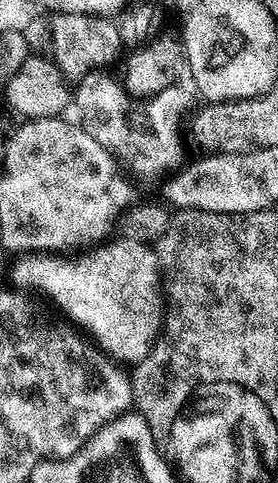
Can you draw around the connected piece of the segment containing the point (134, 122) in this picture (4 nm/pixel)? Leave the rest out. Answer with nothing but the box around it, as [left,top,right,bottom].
[75,72,190,178]

